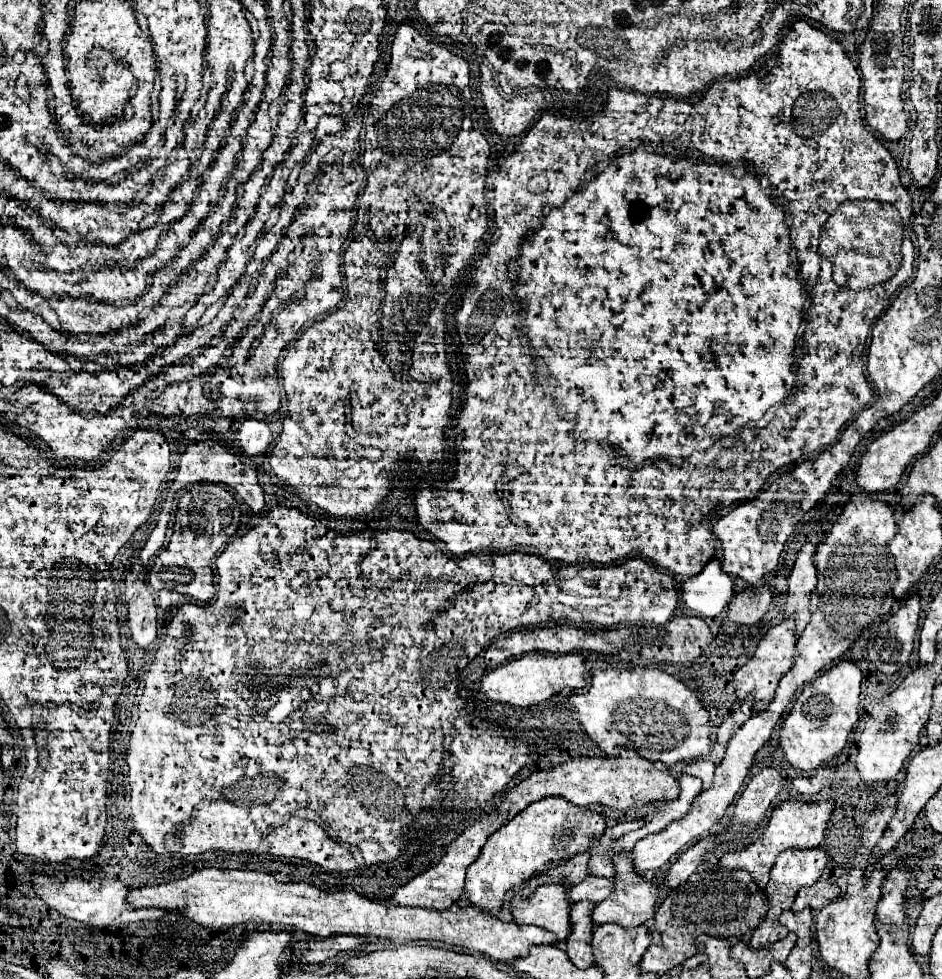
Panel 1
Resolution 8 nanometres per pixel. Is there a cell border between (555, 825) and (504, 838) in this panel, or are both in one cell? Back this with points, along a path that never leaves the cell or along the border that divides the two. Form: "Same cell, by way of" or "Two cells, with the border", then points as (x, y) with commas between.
Same cell, by way of (530, 834)

